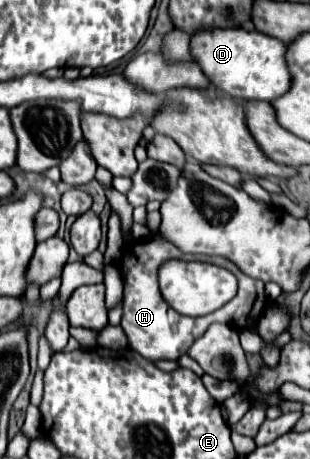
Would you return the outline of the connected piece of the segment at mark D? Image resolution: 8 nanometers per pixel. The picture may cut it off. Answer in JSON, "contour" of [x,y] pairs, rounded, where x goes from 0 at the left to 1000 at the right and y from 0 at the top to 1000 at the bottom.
{"contour":[[[661,63],[616,76],[616,124],[668,172],[726,207],[758,216],[881,220],[932,198],[939,163],[919,137],[919,94],[790,63]]]}

